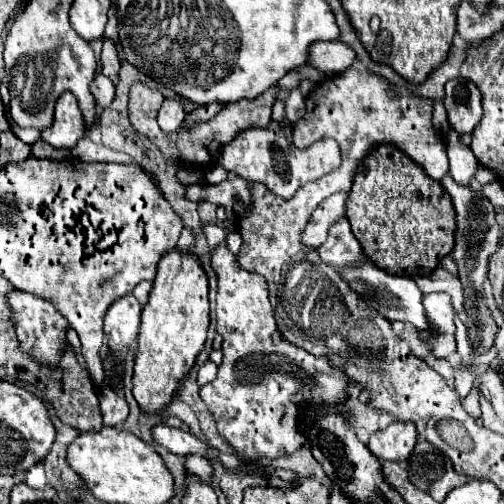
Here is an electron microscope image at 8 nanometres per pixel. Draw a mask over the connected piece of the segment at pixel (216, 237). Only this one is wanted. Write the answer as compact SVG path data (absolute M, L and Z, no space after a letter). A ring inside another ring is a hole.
M210 223L208 224L202 224L202 233L204 233L204 237L208 239L208 245L210 247L216 247L218 243L222 243L224 239L226 239L226 235L224 235L224 231L220 229L217 225L212 225Z

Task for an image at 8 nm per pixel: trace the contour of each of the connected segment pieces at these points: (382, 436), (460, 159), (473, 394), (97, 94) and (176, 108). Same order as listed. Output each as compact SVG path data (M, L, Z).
M390 423L386 429L370 435L368 449L380 461L406 461L416 445L414 423Z
M452 129L445 138L445 144L450 159L450 175L454 175L454 179L462 185L470 185L478 169L474 153L470 151L470 147L464 147L460 143L460 136Z
M472 389L464 399L462 399L462 407L468 415L472 415L474 419L480 417L480 405L478 405L478 389Z
M98 77L90 83L90 93L94 95L96 103L106 109L114 99L114 83L108 77Z
M166 99L162 109L158 111L158 125L162 127L162 131L166 131L170 135L182 125L184 117L186 117L186 111L182 109L182 105L174 99Z

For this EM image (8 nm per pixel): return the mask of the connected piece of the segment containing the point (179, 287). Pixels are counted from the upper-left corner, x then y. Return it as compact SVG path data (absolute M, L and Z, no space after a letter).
M168 251L154 279L150 299L142 309L132 393L144 413L160 413L174 399L178 385L204 349L208 331L208 279L190 251Z

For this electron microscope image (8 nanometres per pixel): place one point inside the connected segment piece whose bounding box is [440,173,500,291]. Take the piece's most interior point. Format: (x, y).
(477, 237)

